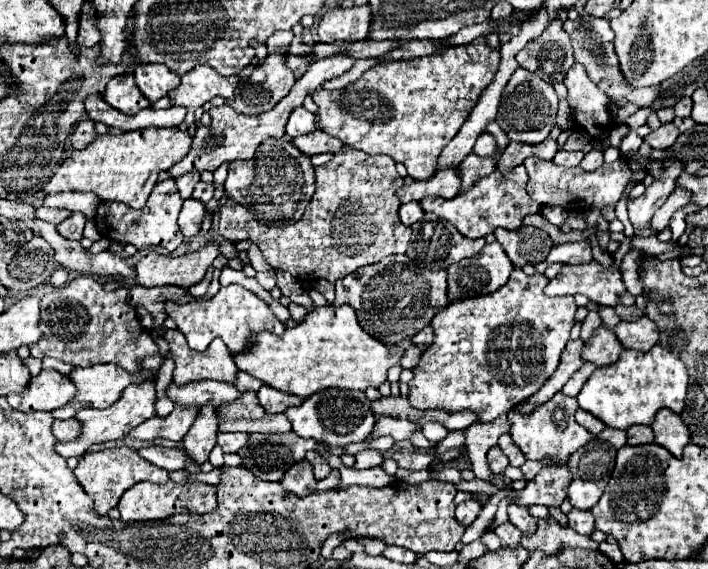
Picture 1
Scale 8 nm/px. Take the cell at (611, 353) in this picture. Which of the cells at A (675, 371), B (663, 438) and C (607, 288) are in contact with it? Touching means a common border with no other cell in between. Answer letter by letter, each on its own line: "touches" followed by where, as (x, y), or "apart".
A: touches (613, 362)
B: apart
C: apart

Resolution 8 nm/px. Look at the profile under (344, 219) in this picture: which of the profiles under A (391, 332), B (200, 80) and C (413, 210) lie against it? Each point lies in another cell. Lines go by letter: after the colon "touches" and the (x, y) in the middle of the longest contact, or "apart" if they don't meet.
A: touches (361, 266)
B: apart
C: touches (399, 217)

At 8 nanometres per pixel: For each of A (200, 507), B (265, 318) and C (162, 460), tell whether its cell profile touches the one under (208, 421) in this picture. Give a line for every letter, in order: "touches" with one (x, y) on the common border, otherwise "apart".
A: apart
B: apart
C: touches (189, 455)

